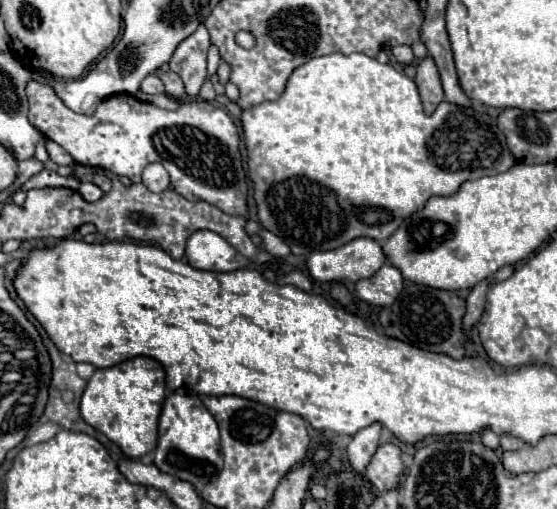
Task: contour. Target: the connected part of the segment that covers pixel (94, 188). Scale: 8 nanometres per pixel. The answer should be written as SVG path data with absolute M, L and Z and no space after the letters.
M81 182L79 194L81 194L85 200L93 202L93 200L97 200L97 198L103 196L103 190L101 190L97 184L93 184L93 182Z

